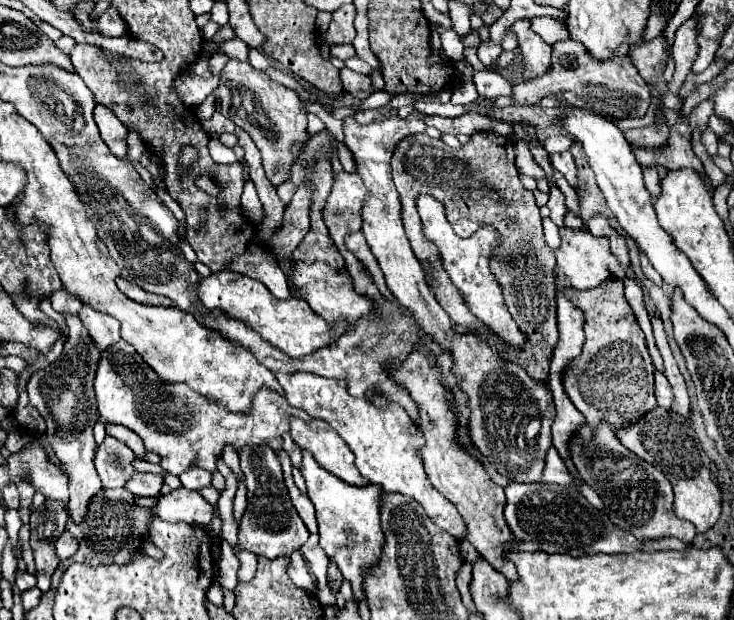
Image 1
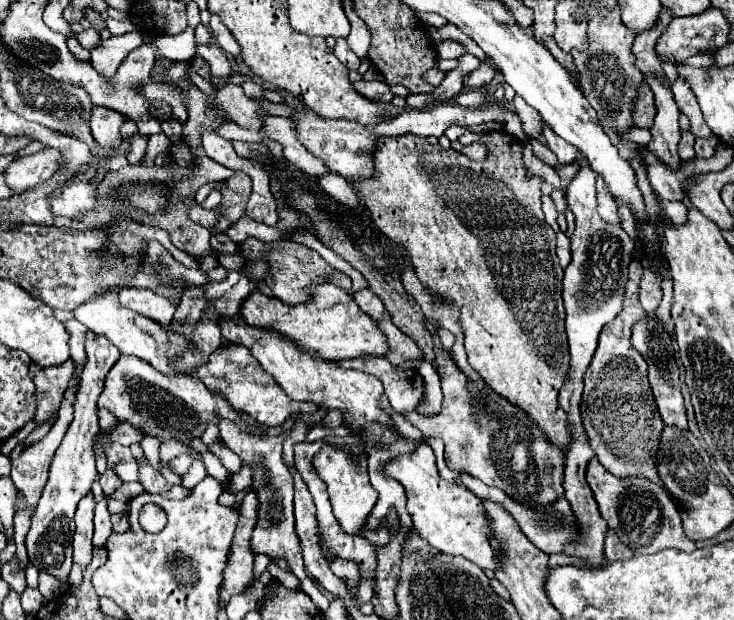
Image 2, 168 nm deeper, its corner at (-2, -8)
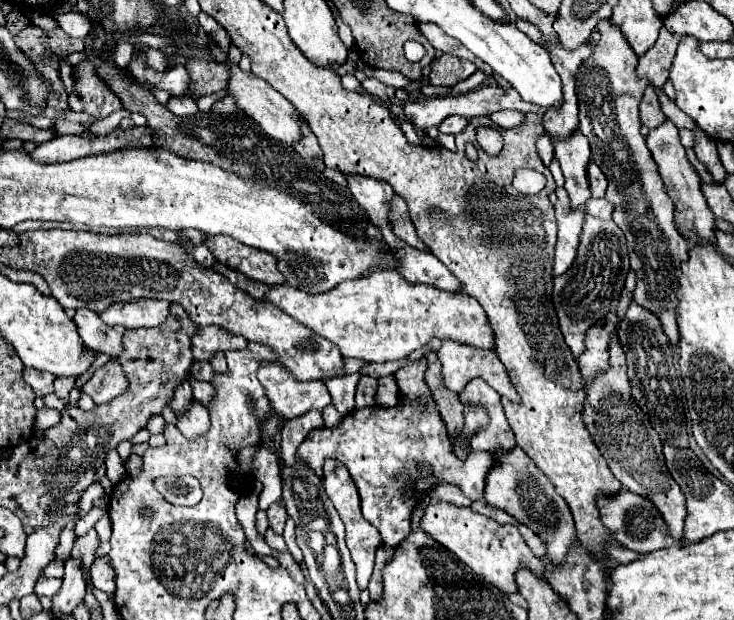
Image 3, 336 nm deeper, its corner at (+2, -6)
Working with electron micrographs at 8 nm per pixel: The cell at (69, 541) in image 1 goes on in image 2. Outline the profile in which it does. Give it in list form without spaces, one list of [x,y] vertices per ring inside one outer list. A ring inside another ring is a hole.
[[[88,494],[88,496],[84,496],[84,500],[80,500],[80,506],[74,516],[74,522],[76,522],[76,532],[74,532],[74,542],[72,542],[74,564],[72,564],[72,570],[68,576],[68,582],[72,586],[80,586],[82,572],[92,560],[92,550],[94,550],[94,546],[92,546],[92,530],[94,530],[92,516],[94,516],[94,498],[92,498],[92,494]]]

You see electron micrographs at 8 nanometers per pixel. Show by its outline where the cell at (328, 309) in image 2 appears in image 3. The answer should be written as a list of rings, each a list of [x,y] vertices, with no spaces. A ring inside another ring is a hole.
[[[380,270],[368,278],[346,280],[322,294],[308,294],[288,284],[278,284],[264,294],[262,302],[284,310],[314,334],[336,344],[344,358],[350,356],[364,362],[402,360],[412,350],[426,346],[434,336],[492,350],[488,318],[474,298],[460,292],[442,292],[426,284],[408,284],[396,270]]]

